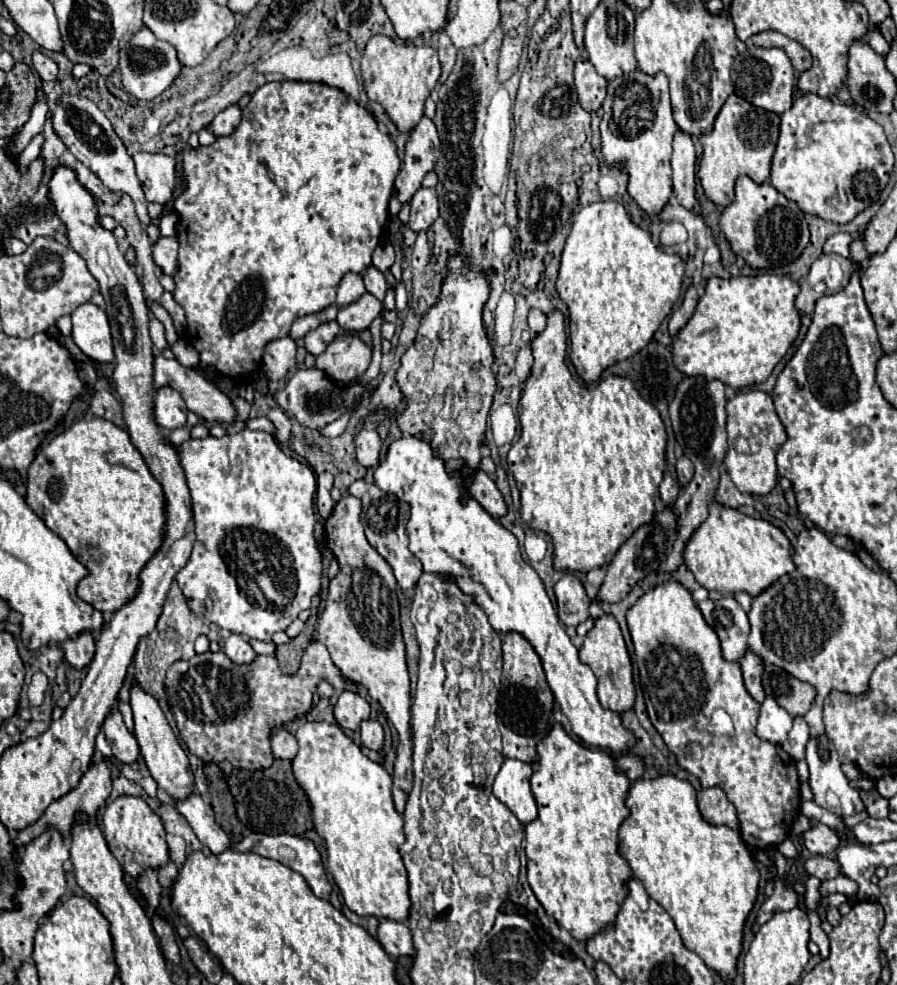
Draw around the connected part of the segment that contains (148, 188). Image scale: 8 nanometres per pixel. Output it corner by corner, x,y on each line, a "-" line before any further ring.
136,153
136,175
142,183
148,203
166,205
174,199
174,191
182,187
180,173
176,169
176,159
154,153

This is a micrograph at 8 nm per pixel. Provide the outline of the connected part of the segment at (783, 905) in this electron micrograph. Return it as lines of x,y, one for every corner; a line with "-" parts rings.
778,877
774,883
774,893
770,899
766,899
766,903
760,907
756,922
759,926
764,925
766,921
770,921
770,917
778,911
786,911
786,909
794,909
798,903
798,895
790,889
786,889

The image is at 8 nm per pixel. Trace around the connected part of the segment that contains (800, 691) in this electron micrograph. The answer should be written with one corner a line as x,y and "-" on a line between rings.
764,665
764,677
762,677
766,695
774,697
788,713
790,717
802,717
810,711
814,705
816,689
804,681
798,681
790,673
786,673
780,667

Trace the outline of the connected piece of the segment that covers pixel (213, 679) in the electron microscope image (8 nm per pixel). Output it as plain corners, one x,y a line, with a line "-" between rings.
312,641
304,651
296,675
286,677
276,657
258,655
250,665
234,665
222,651
194,655
190,661
176,661
166,673
166,695
188,751
204,763
228,759
234,769
264,769
274,757
270,751
270,733
274,725
284,725
302,717
312,707
318,681
326,679
336,689
352,689
332,663
326,645

